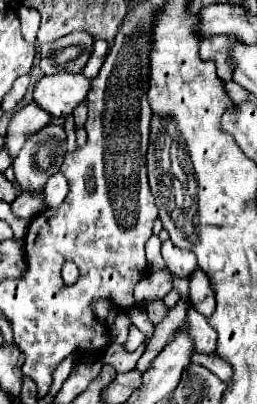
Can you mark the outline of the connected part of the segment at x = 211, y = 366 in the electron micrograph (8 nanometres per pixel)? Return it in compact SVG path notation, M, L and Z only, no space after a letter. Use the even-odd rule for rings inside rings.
M193 353L193 363L205 365L209 371L213 371L221 381L231 383L233 379L233 367L231 363L227 363L225 359L217 359L217 357L209 357L209 355L201 355L201 353Z

